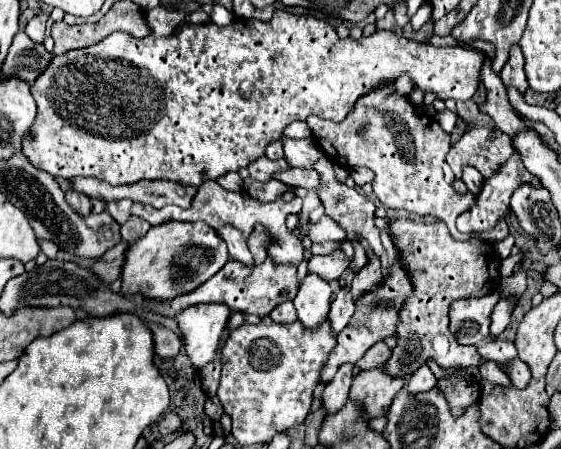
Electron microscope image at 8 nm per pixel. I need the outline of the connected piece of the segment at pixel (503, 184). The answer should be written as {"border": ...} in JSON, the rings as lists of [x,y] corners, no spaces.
{"border":[[[513,152],[511,158],[505,164],[501,164],[501,168],[491,178],[483,180],[481,192],[475,196],[475,206],[471,206],[471,210],[465,210],[463,214],[459,214],[459,218],[457,218],[457,230],[463,232],[463,234],[475,234],[475,232],[491,230],[501,218],[507,216],[507,212],[509,212],[509,198],[513,196],[513,192],[521,184],[531,184],[535,188],[541,186],[539,178],[535,178],[533,174],[529,174],[529,170],[523,166],[519,154]]]}

